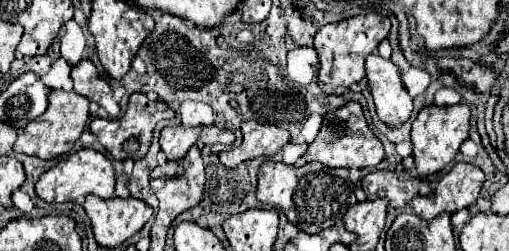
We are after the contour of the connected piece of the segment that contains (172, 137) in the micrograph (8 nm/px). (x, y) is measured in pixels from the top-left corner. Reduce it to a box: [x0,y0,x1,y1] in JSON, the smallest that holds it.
[161,124,201,160]

